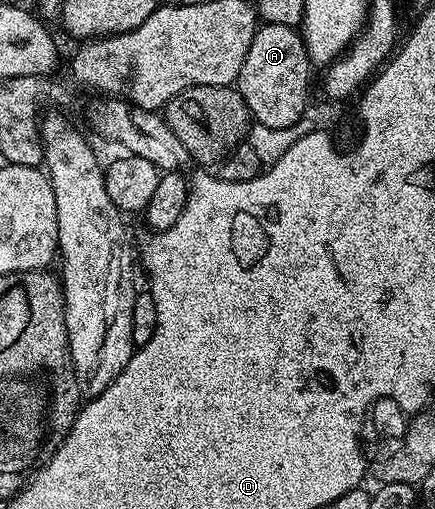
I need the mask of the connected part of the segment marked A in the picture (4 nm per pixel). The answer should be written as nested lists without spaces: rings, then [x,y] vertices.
[[[262,23],[251,42],[251,50],[247,50],[247,58],[243,58],[243,66],[239,70],[235,83],[243,102],[249,108],[250,117],[256,123],[272,128],[295,126],[295,122],[299,122],[299,118],[303,118],[306,108],[311,104],[311,100],[309,100],[309,68],[311,69],[311,61],[305,49],[305,42],[301,39],[301,33],[297,28]]]

